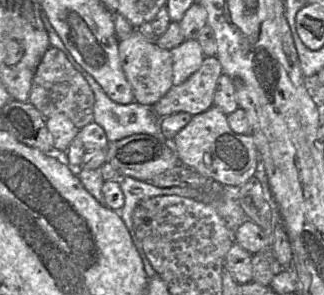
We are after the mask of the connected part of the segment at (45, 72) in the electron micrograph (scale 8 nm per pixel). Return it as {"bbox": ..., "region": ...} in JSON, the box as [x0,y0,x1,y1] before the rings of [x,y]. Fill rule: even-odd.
{"bbox":[28,46,95,130],"region":[[[52,46],[48,48],[37,67],[28,102],[31,103],[44,118],[55,114],[66,115],[78,130],[93,122],[95,98],[88,82],[81,73],[71,65],[65,54]]]}

